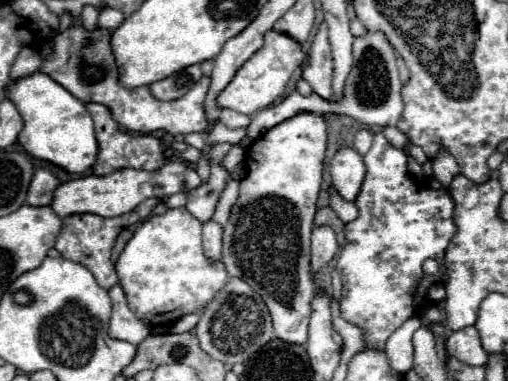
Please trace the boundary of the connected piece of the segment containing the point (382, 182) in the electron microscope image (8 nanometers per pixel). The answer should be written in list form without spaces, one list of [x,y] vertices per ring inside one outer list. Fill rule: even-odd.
[[[382,132],[374,134],[364,164],[368,172],[354,200],[360,216],[346,224],[348,240],[336,260],[336,270],[342,274],[340,312],[364,330],[368,348],[384,348],[388,336],[420,312],[428,288],[444,276],[444,254],[456,232],[452,222],[454,202],[444,188],[438,192],[418,188],[408,176],[406,154],[394,148]],[[428,258],[440,266],[434,276],[422,270]]]

